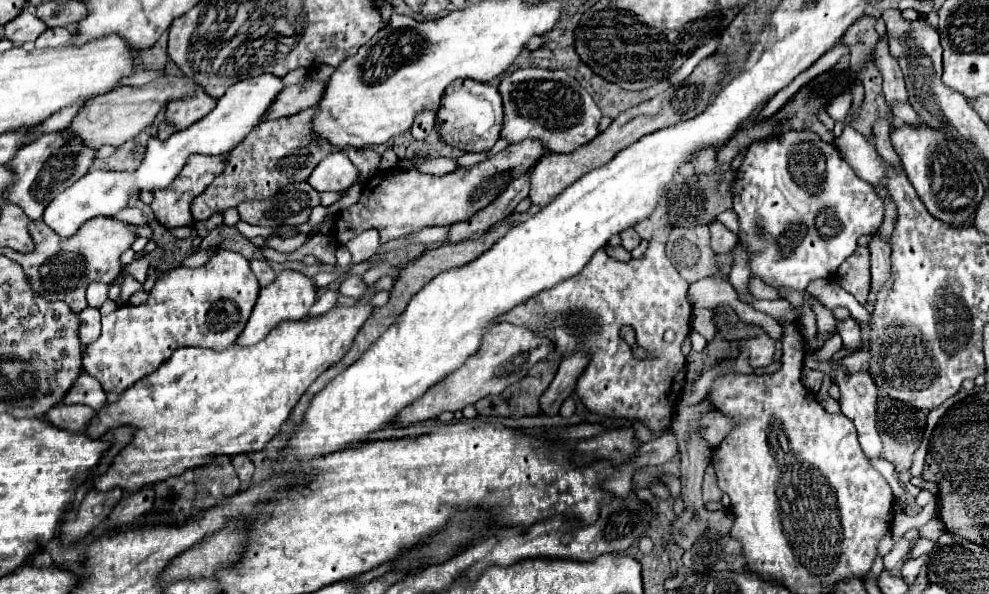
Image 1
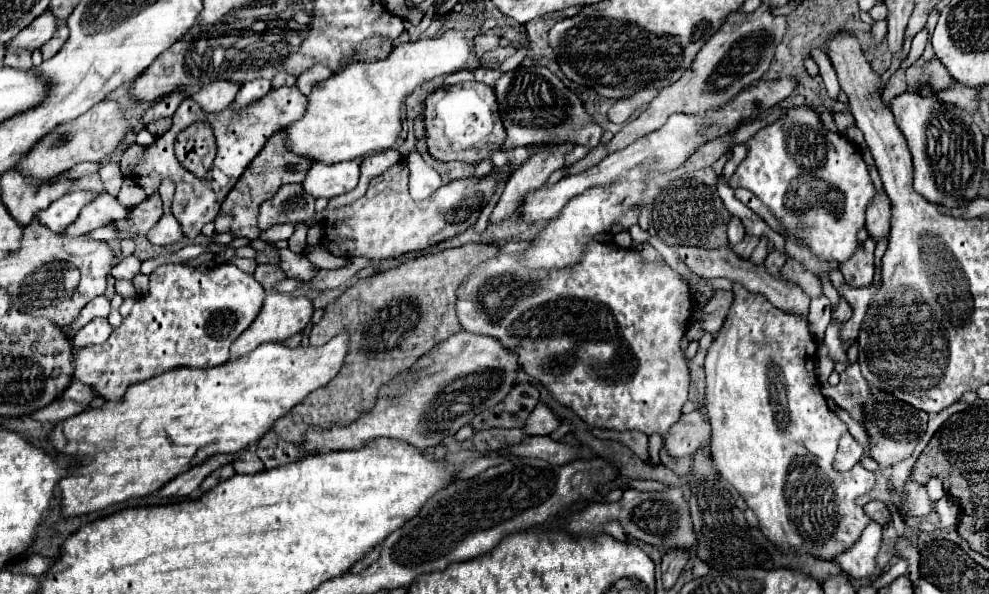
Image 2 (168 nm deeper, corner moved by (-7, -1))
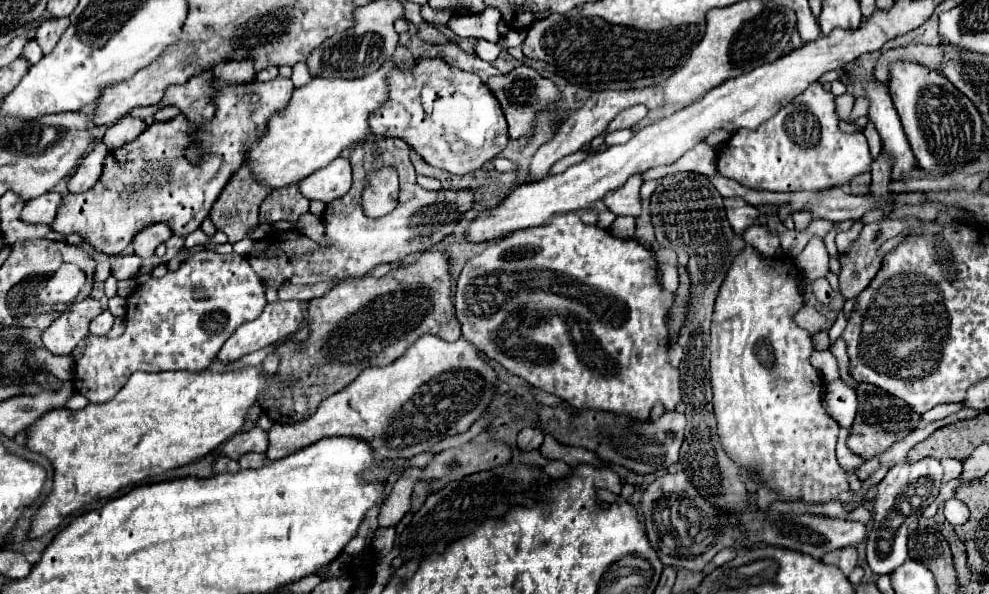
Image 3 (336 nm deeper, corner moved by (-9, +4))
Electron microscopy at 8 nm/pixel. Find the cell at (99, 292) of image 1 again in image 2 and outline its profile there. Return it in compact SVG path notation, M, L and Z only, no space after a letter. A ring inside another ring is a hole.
M98 295L96 299L92 299L82 311L80 315L74 319L74 323L68 327L68 335L74 337L74 333L84 327L88 321L92 321L94 317L108 317L110 313L110 299L106 295Z

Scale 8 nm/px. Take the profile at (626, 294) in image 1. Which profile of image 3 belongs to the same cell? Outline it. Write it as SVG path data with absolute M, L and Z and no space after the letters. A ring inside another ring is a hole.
M564 214L564 216L554 216L542 226L536 228L526 228L518 230L510 236L500 238L498 242L490 244L484 252L472 256L456 284L456 296L454 296L454 308L456 308L456 318L460 320L462 326L462 336L472 342L482 354L486 354L490 360L496 360L502 364L508 372L524 378L528 384L534 388L546 390L562 400L566 400L574 408L596 408L596 410L610 410L616 414L628 414L636 420L648 420L648 414L654 406L654 402L662 402L666 410L674 410L676 404L680 402L680 374L676 368L670 366L668 362L668 310L672 306L674 294L664 290L662 284L658 282L658 266L650 250L640 246L634 240L622 240L612 236L606 230L600 230L598 226L588 226L580 220L578 214Z

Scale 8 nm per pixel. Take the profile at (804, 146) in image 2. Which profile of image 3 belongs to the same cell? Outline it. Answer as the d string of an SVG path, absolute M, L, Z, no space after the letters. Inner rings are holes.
M814 82L792 102L782 106L770 120L762 122L756 130L736 130L730 140L716 150L718 172L726 178L734 178L740 184L748 184L748 188L766 192L822 192L834 186L842 186L854 176L864 174L872 164L866 138L864 134L840 132L840 118L836 114L834 98L836 96L832 92L826 92L818 82Z

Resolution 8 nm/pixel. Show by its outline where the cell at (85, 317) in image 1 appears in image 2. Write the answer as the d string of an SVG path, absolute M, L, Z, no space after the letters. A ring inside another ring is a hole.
M98 317L92 319L90 323L86 323L86 327L82 327L76 335L74 335L74 345L76 347L86 347L86 345L96 345L96 343L104 343L112 333L112 327L108 323L108 319Z

